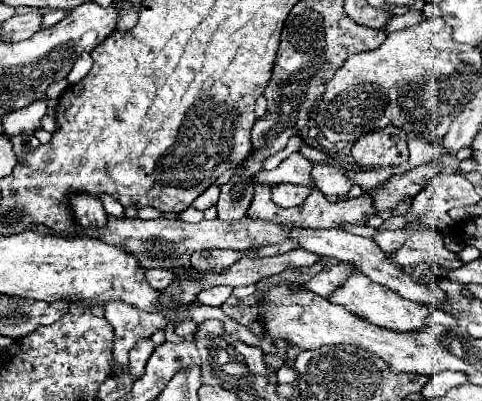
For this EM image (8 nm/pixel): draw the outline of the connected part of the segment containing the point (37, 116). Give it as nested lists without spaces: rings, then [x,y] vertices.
[[[47,100],[33,102],[21,110],[13,110],[3,116],[3,130],[7,136],[33,136],[41,130],[41,118],[47,110]]]

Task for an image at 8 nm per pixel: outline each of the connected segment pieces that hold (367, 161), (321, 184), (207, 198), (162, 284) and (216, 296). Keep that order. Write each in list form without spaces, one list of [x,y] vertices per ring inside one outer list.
[[[397,126],[369,132],[353,144],[351,156],[359,166],[399,166],[409,158],[407,132]]]
[[[327,164],[313,166],[313,180],[323,194],[335,194],[335,196],[347,194],[351,186],[355,184],[343,170],[327,166]]]
[[[209,186],[199,198],[193,200],[191,206],[197,208],[197,210],[207,210],[207,208],[211,208],[211,206],[217,204],[217,198],[219,198],[219,188],[217,186]]]
[[[147,270],[145,272],[145,276],[147,276],[147,282],[155,288],[155,290],[163,290],[163,288],[167,288],[169,284],[173,284],[173,272],[169,272],[169,270]]]
[[[215,286],[215,288],[209,288],[209,290],[203,290],[197,300],[203,300],[205,304],[209,306],[221,306],[229,296],[231,296],[233,288],[231,286]]]

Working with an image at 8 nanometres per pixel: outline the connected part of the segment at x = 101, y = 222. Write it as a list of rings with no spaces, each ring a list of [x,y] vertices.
[[[71,194],[71,210],[81,226],[105,226],[107,214],[103,204],[91,194]]]

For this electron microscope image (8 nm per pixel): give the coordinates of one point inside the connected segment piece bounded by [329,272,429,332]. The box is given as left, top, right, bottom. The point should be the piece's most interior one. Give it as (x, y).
(362, 296)

